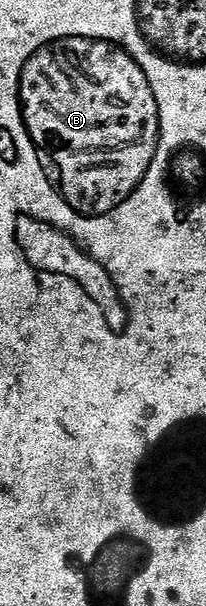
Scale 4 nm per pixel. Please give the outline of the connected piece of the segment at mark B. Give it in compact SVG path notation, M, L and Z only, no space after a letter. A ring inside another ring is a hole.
M62 37L61 39L49 39L49 43L45 43L45 47L38 49L36 53L29 59L25 59L25 63L21 63L21 71L18 72L18 78L16 80L16 94L17 94L17 108L19 108L20 124L22 126L23 133L27 138L27 143L32 144L31 153L34 153L34 162L38 164L38 169L45 179L49 180L49 187L52 188L55 193L55 197L59 198L59 201L63 201L64 205L67 205L69 209L74 211L77 209L83 209L83 211L104 211L110 209L115 205L119 198L126 196L130 192L131 185L134 184L135 180L139 180L142 176L143 169L149 169L149 165L153 161L154 153L157 151L158 139L159 139L159 108L157 103L153 99L153 87L149 87L149 79L145 79L145 71L141 71L141 67L137 67L137 63L129 54L120 49L119 46L109 43L108 41L102 41L101 39L89 39L88 37Z

